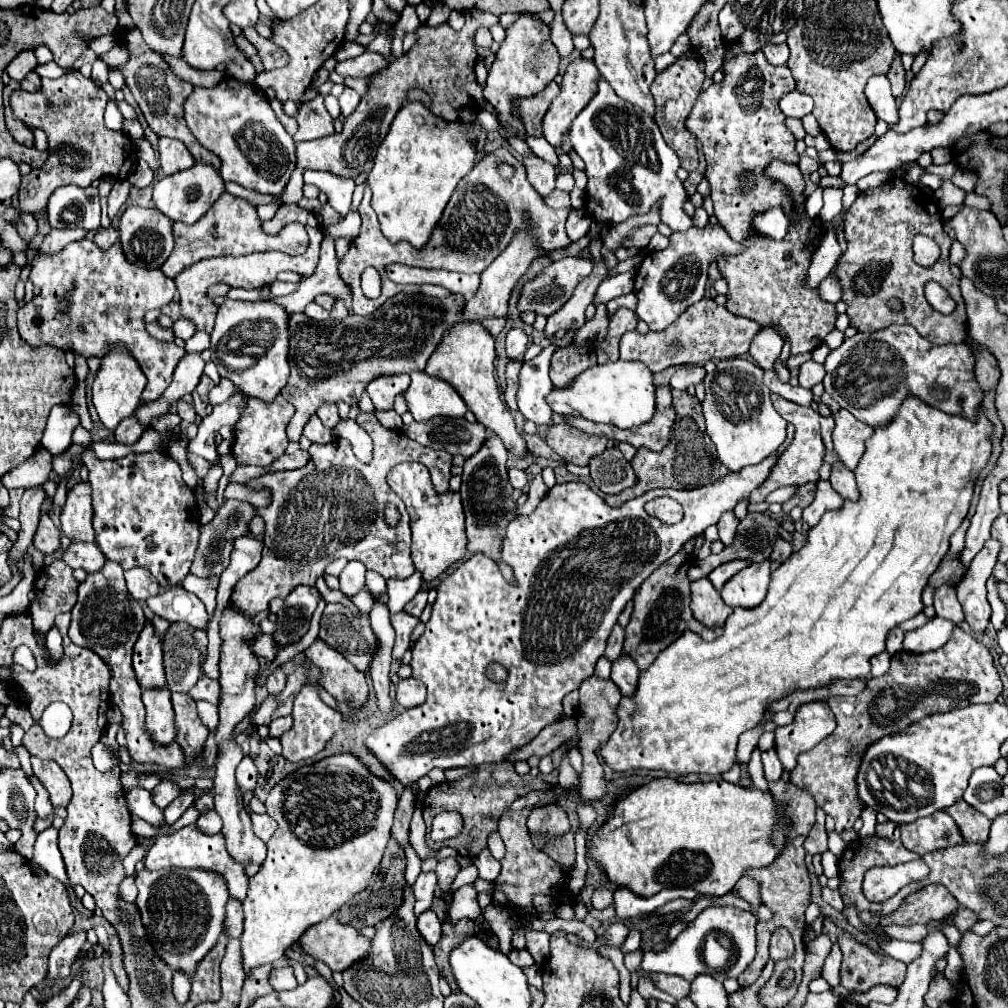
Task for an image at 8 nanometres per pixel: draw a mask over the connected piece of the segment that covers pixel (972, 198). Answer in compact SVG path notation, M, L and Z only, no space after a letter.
M975 192L967 193L964 205L975 208L977 210L990 210L991 204L987 197L978 195Z

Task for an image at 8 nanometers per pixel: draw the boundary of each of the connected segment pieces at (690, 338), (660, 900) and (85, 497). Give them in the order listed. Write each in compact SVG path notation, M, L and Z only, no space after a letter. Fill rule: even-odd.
M701 299L693 303L673 325L663 331L639 333L629 331L621 337L621 359L641 361L651 373L663 371L671 365L705 365L707 361L721 361L729 357L743 357L749 351L753 335L761 329L759 323L729 313L725 307L717 305L713 299Z
M617 889L615 891L617 919L623 921L623 919L629 919L629 917L637 917L641 913L651 913L657 907L665 905L667 901L673 901L673 899L679 899L679 897L695 899L697 893L693 889L665 889L665 891L659 891L657 895L653 895L649 899L643 899L643 897L635 897L629 889Z
M79 481L67 493L67 503L61 511L61 531L71 541L91 543L95 537L91 517L93 517L91 489L89 483Z

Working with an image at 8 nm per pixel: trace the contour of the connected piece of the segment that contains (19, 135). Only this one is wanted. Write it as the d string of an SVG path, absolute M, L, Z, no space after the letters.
M9 121L9 123L7 123L7 129L9 129L11 135L13 135L19 143L23 143L25 147L33 147L33 145L35 145L31 131L25 129L21 123L17 123L17 121Z

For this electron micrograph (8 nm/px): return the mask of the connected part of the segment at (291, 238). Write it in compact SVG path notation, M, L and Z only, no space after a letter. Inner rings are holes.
M223 193L219 197L219 201L213 205L213 209L209 209L209 213L205 213L197 223L185 225L185 223L177 221L173 225L173 235L175 235L175 249L173 249L171 257L161 267L161 271L167 277L177 277L189 265L193 265L201 259L209 259L209 257L247 255L247 253L255 253L255 251L283 251L289 255L301 255L309 245L305 227L301 223L291 223L277 235L263 233L261 221L255 213L255 207L243 199L233 197L231 193Z

